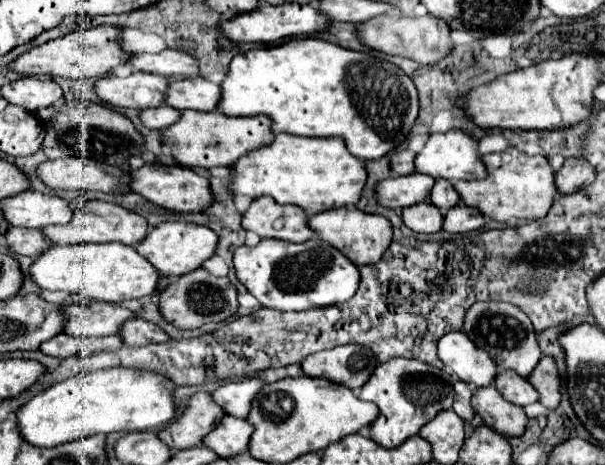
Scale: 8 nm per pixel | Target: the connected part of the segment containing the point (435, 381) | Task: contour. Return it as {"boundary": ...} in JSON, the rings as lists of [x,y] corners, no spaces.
{"boundary":[[[395,357],[383,365],[377,365],[371,379],[359,391],[359,399],[371,401],[379,407],[379,417],[371,423],[369,437],[381,447],[397,447],[405,439],[419,433],[419,429],[431,421],[439,411],[453,405],[453,375],[439,371],[417,359]]]}

